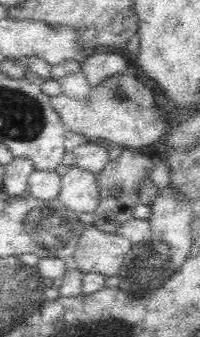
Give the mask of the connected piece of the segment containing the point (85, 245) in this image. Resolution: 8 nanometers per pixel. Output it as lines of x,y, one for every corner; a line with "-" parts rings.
89,225
82,228
72,258
77,263
78,273
97,273
107,278
114,276
121,268
125,255
130,251
132,245
129,239
117,233
101,232
97,227

